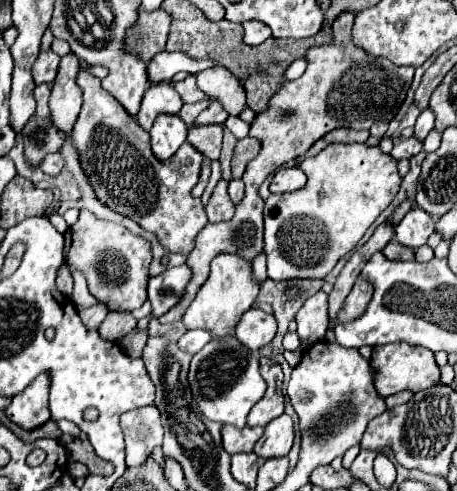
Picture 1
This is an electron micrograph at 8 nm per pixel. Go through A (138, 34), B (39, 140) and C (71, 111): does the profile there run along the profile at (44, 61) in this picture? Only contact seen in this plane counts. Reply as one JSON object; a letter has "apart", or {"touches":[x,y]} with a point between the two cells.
{"A":"apart","B":{"touches":[44,83]},"C":{"touches":[57,71]}}

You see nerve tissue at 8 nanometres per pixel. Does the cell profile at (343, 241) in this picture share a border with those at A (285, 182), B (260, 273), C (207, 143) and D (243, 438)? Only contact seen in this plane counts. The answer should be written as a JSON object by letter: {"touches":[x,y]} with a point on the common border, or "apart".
{"A":{"touches":[297,189]},"B":{"touches":[266,262]},"C":"apart","D":"apart"}

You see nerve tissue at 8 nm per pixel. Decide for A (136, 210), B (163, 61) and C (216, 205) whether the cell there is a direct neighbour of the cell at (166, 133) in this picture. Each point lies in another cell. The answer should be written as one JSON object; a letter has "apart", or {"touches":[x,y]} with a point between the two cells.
{"A":{"touches":[154,154]},"B":"apart","C":"apart"}

